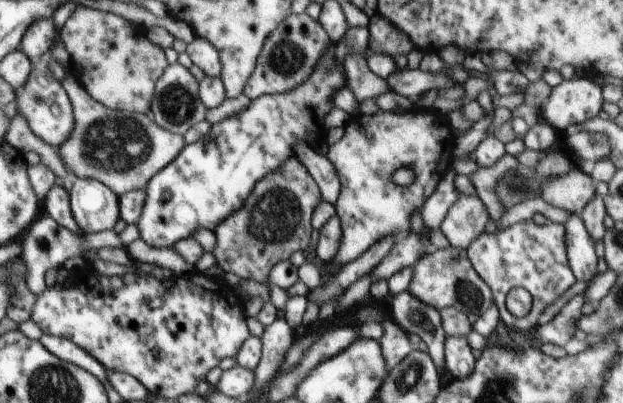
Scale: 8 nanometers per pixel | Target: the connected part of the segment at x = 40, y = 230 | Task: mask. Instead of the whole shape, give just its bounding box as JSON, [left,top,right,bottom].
[20,213,122,296]

